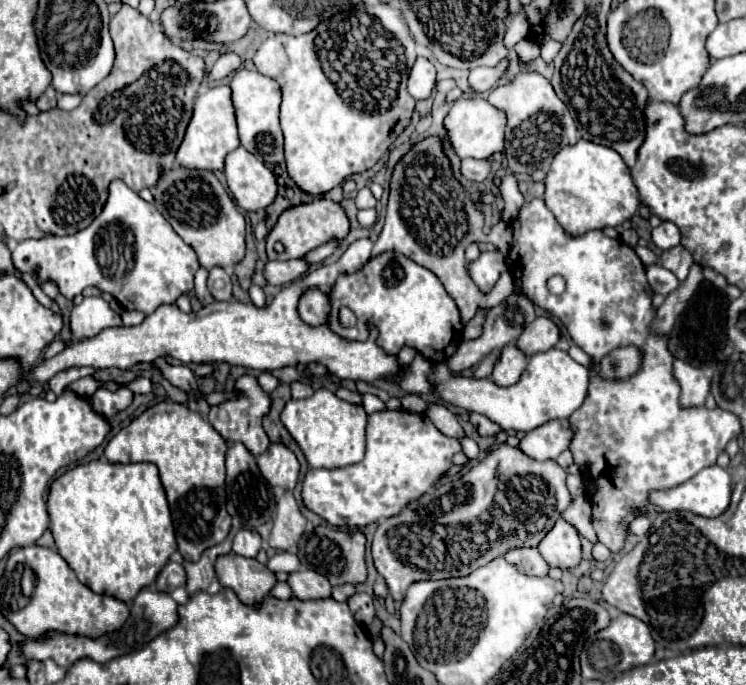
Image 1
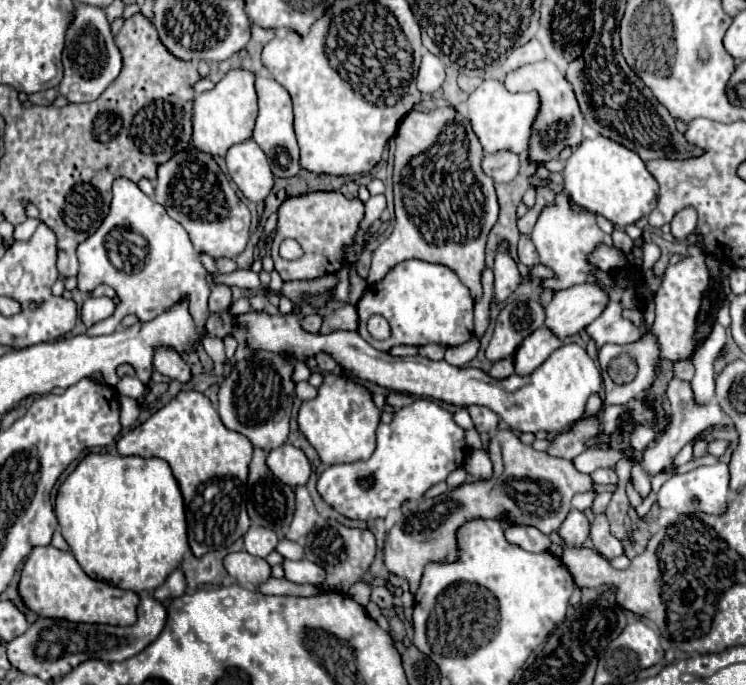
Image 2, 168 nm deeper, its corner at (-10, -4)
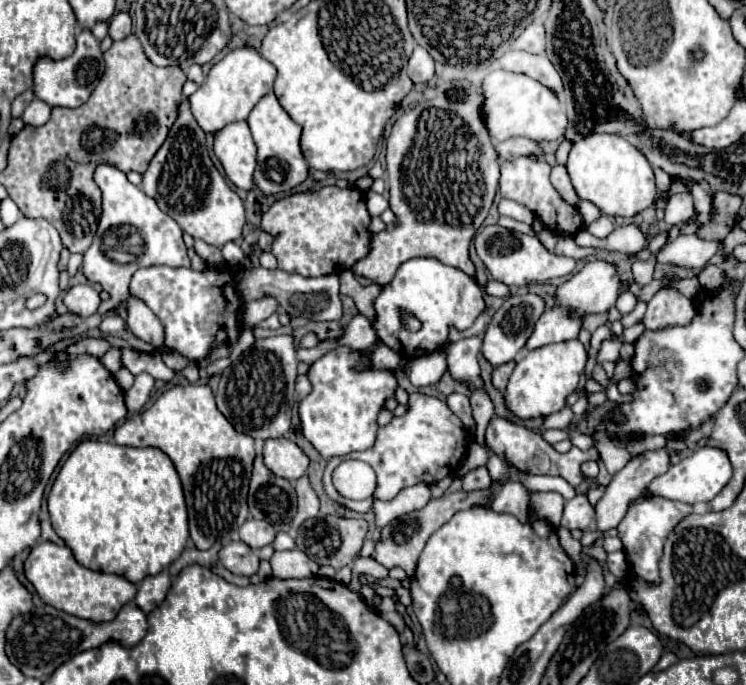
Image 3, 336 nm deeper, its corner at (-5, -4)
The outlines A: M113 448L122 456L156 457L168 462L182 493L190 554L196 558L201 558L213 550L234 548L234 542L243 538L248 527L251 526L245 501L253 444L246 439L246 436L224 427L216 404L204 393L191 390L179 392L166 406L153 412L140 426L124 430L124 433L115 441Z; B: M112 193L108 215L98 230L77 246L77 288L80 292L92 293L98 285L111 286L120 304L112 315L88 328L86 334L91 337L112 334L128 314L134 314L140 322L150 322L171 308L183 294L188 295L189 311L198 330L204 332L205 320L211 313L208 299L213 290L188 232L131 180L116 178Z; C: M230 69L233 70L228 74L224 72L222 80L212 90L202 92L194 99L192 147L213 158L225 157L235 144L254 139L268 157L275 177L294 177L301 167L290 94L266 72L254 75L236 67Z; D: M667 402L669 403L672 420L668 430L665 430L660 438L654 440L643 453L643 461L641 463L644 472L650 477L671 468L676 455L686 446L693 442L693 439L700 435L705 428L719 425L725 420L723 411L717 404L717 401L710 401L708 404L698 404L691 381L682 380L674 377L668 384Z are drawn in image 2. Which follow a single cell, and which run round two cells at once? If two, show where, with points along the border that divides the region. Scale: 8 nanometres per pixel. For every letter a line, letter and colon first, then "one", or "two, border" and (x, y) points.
A: one
B: one
C: two, border (255, 75), (253, 84), (258, 110), (252, 130), (253, 138)
D: one

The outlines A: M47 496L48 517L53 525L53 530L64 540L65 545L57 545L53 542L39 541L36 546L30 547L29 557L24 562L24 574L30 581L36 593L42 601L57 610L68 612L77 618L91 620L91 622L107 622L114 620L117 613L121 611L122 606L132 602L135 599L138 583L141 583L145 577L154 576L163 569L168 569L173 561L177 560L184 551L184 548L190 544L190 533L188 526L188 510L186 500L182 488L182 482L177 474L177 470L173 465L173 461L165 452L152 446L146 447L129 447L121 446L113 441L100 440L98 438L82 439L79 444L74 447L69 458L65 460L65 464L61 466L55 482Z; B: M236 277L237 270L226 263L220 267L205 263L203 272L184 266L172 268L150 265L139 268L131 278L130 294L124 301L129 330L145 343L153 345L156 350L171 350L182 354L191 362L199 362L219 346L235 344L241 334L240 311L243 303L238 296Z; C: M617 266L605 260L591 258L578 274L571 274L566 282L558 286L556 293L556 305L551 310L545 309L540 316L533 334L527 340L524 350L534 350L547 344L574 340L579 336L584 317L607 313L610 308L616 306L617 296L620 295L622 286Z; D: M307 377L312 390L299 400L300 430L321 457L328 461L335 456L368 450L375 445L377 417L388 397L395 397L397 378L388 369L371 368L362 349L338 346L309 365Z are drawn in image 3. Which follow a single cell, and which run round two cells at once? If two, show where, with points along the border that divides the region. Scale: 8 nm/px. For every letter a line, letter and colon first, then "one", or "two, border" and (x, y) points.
A: two, border (65, 545), (74, 557), (86, 567), (123, 575), (137, 585)
B: two, border (130, 293), (138, 296), (160, 322), (163, 349)
C: two, border (556, 305), (564, 304), (574, 314), (583, 317)
D: one

